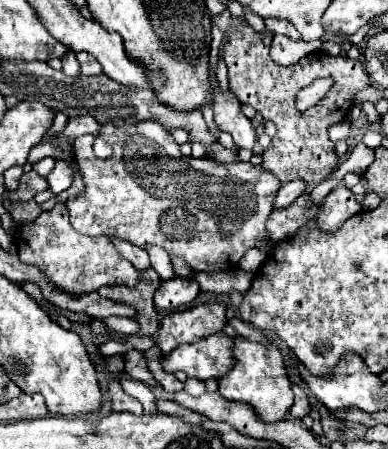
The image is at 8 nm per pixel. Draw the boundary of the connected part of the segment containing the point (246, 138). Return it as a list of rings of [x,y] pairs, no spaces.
[[[220,88],[216,90],[216,102],[214,102],[214,120],[224,130],[230,132],[238,148],[254,150],[256,144],[256,130],[252,128],[252,122],[242,114],[240,102],[232,94],[220,94]]]

